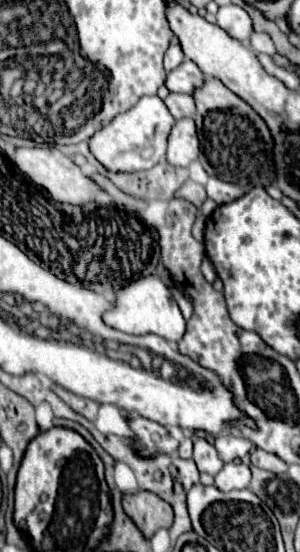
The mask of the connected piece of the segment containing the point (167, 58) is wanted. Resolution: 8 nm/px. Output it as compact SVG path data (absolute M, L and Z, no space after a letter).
M174 39L174 41L170 43L170 47L168 47L166 55L164 55L164 67L166 67L166 71L172 71L172 69L176 69L182 61L184 61L182 47L180 47L180 45L178 45L178 41Z

